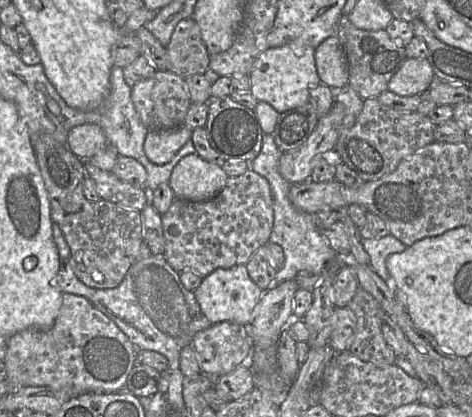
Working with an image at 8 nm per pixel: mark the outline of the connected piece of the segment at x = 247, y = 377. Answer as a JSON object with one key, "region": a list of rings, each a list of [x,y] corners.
{"region":[[[242,364],[232,372],[216,377],[214,388],[227,400],[237,400],[255,387],[255,377],[247,364]]]}

